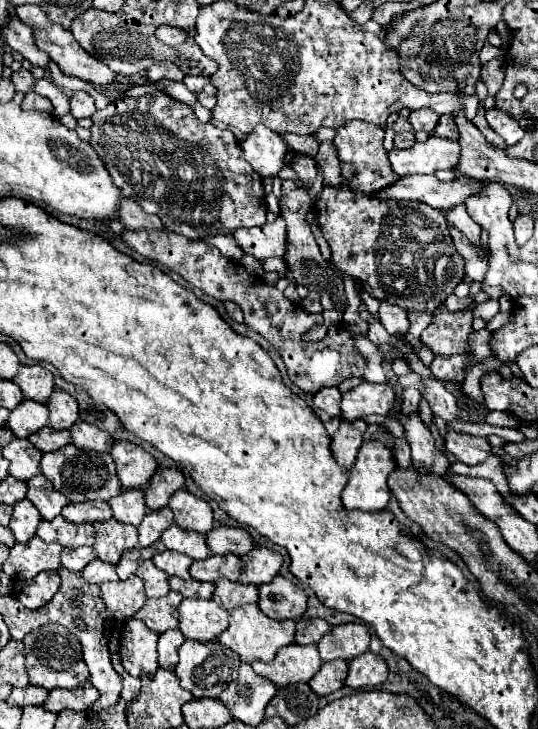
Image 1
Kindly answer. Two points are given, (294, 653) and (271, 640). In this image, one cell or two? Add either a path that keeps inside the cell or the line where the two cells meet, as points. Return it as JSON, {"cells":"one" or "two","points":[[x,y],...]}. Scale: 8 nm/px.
{"cells":"two","points":[[250,663],[253,660],[271,662],[275,654],[283,646],[288,646],[294,641]]}

